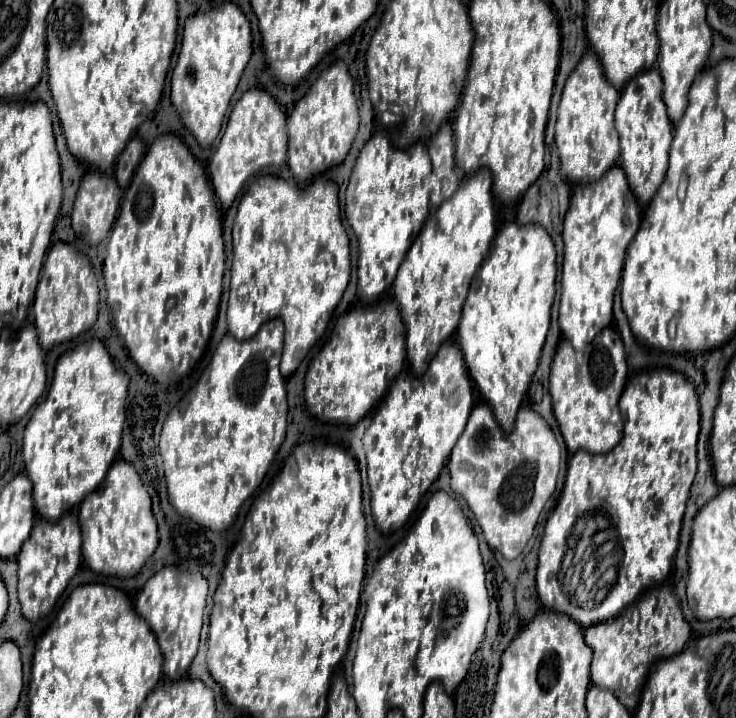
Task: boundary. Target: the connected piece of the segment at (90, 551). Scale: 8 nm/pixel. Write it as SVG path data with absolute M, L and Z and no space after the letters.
M123 458L115 460L103 484L97 488L97 492L85 496L85 500L79 506L79 526L83 532L83 560L93 572L127 578L127 576L135 576L141 570L145 560L155 552L159 536L157 536L157 524L153 518L153 512L151 512L151 498L131 462L125 462Z

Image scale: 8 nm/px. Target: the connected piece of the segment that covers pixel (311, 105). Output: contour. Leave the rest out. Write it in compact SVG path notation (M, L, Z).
M337 60L319 74L319 78L311 84L309 92L293 106L293 112L289 114L287 166L291 168L293 178L303 184L319 172L343 162L353 144L357 128L359 114L353 92L353 80L349 76L347 66Z

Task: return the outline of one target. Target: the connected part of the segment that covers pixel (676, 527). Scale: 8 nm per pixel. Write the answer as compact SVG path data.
M669 368L637 374L625 386L619 398L619 410L623 418L623 438L611 452L591 456L579 450L569 458L561 500L545 524L539 546L539 600L551 610L571 616L583 628L615 618L649 586L667 578L679 544L689 488L697 472L701 410L695 386L687 376Z

